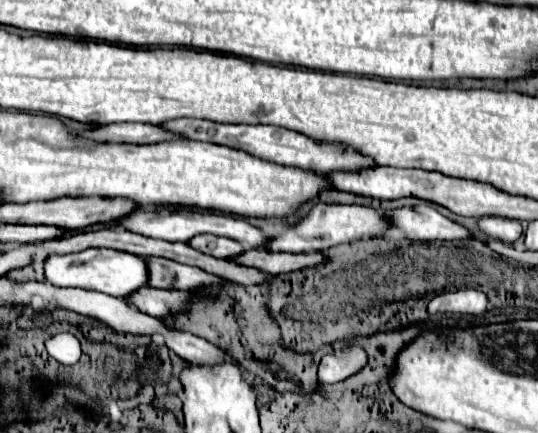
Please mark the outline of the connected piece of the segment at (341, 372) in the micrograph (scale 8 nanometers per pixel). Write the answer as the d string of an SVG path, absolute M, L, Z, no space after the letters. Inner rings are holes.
M352 345L342 355L324 355L318 367L318 381L320 383L338 383L346 377L354 375L366 365L366 353Z

